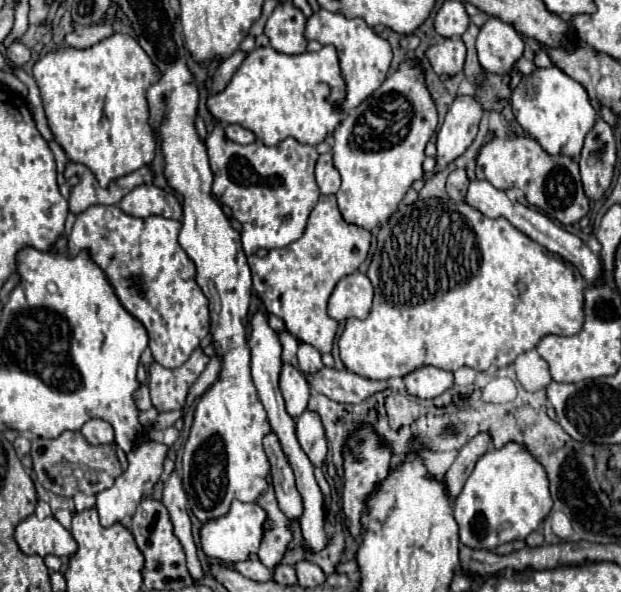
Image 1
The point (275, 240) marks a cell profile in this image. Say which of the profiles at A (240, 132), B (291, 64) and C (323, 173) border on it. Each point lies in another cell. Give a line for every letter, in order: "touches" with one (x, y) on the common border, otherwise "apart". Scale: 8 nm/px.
A: touches (234, 140)
B: touches (286, 138)
C: touches (315, 175)

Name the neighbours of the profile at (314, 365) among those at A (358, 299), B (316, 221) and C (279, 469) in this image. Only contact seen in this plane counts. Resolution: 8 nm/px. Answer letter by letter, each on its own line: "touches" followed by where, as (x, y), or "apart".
A: apart
B: touches (311, 345)
C: apart

